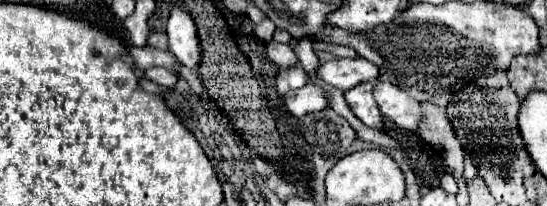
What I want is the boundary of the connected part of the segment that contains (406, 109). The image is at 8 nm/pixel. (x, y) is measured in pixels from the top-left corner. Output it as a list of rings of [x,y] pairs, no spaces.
[[[388,82],[376,84],[374,100],[378,102],[380,112],[386,118],[390,118],[396,126],[418,134],[420,120],[422,120],[422,108],[418,100],[406,96],[406,92],[402,92],[398,86],[388,84]]]

